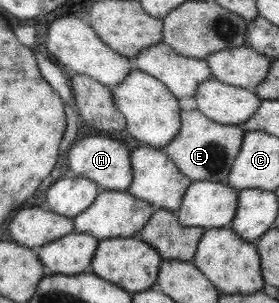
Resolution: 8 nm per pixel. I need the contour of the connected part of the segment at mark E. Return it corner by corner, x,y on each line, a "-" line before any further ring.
180,110
180,128
178,134
163,146
161,150
166,153
176,165
176,168
191,181
210,181
227,184
227,176
232,163
238,154
244,129
239,125
218,124
198,110

